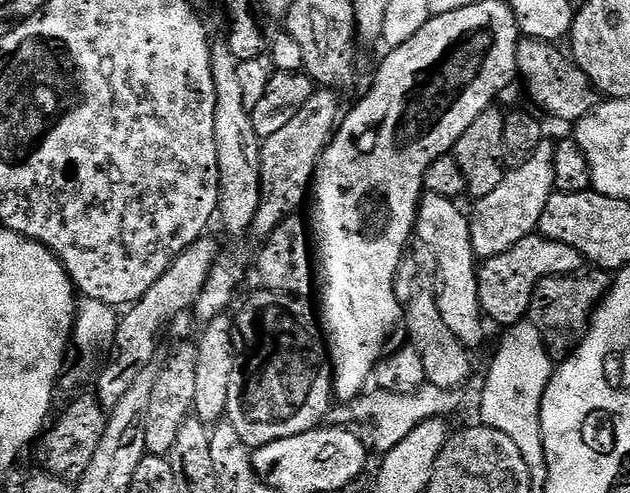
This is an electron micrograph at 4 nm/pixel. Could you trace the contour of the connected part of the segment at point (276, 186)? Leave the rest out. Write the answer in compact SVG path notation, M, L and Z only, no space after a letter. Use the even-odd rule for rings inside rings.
M316 90L308 102L278 133L272 138L262 141L260 150L260 187L262 197L254 215L252 232L259 238L269 236L270 232L285 216L297 213L298 207L305 205L308 193L312 188L314 171L318 168L318 160L329 144L340 123L338 112L338 95L334 90Z

